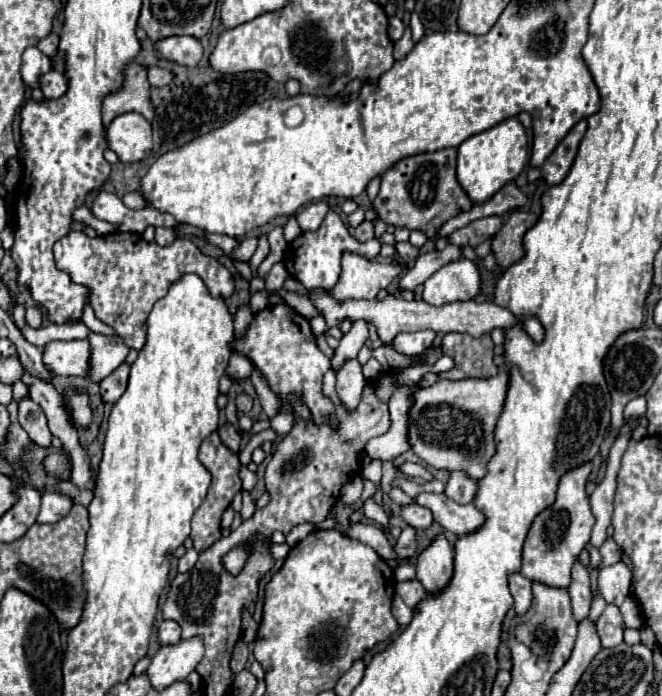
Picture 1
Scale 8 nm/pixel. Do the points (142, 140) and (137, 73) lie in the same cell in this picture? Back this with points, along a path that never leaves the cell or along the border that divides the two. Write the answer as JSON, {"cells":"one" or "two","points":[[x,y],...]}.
{"cells":"two","points":[[107,127],[114,118],[128,112],[139,112],[151,123]]}

